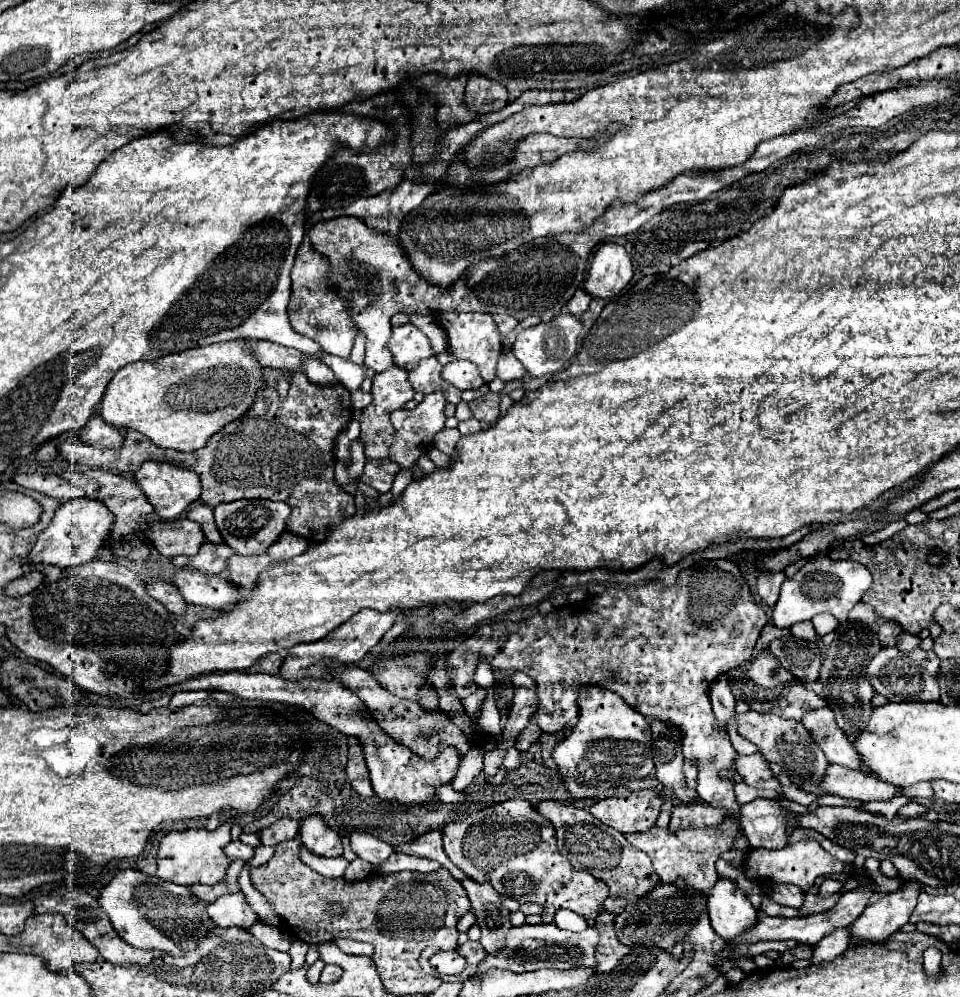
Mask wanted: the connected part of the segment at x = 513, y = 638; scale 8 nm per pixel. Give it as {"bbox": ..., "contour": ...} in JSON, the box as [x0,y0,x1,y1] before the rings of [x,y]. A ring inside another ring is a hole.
{"bbox":[446,558,768,816],"contour":[[[722,558],[722,560],[712,560],[712,562],[708,562],[708,564],[700,564],[700,566],[692,566],[692,568],[682,570],[682,572],[678,574],[676,584],[670,586],[670,588],[666,588],[666,586],[662,586],[662,584],[658,584],[658,582],[650,582],[650,584],[642,584],[642,586],[628,586],[628,588],[620,588],[620,590],[618,590],[618,588],[608,588],[608,590],[602,592],[600,596],[586,598],[586,600],[582,600],[582,602],[574,602],[574,604],[568,604],[568,606],[554,608],[548,616],[536,614],[536,616],[532,616],[530,620],[522,620],[522,622],[498,622],[498,624],[480,626],[472,636],[468,636],[458,648],[454,648],[454,650],[446,656],[446,674],[448,674],[450,688],[452,688],[452,692],[456,694],[458,700],[464,700],[466,696],[470,696],[472,692],[476,692],[476,690],[480,688],[480,686],[474,682],[474,672],[476,672],[480,660],[486,660],[486,662],[492,666],[492,672],[494,672],[494,676],[496,676],[496,682],[504,682],[504,684],[506,684],[508,678],[512,678],[512,674],[514,674],[516,670],[528,674],[528,676],[536,682],[536,692],[538,692],[538,710],[534,712],[534,716],[532,716],[530,720],[532,720],[534,724],[538,724],[538,726],[542,728],[542,732],[546,732],[546,734],[554,734],[554,732],[566,728],[570,722],[574,722],[574,720],[578,718],[578,697],[576,690],[578,690],[580,686],[584,686],[584,684],[596,684],[596,686],[600,686],[600,688],[614,690],[614,692],[618,692],[618,694],[624,698],[624,702],[628,702],[632,708],[636,708],[638,712],[642,712],[646,718],[664,720],[664,722],[670,722],[670,724],[676,724],[676,726],[682,728],[682,732],[684,732],[684,758],[686,758],[686,760],[692,760],[692,762],[698,766],[698,770],[700,770],[700,774],[698,774],[698,788],[696,788],[698,796],[700,796],[704,802],[712,804],[712,806],[722,806],[722,808],[726,808],[726,810],[728,810],[728,816],[738,816],[738,808],[740,808],[740,806],[738,806],[738,802],[736,802],[736,798],[734,798],[734,792],[732,792],[732,788],[734,788],[736,782],[734,782],[732,778],[722,778],[722,776],[720,776],[722,770],[734,770],[734,760],[736,760],[738,754],[736,754],[736,750],[732,748],[728,734],[726,734],[726,732],[714,730],[714,712],[712,712],[712,704],[710,704],[708,692],[710,692],[710,684],[712,684],[720,674],[728,672],[730,668],[738,666],[740,662],[744,662],[744,660],[748,660],[748,658],[752,656],[752,650],[754,650],[754,646],[756,646],[756,640],[758,640],[758,636],[760,636],[760,632],[762,632],[762,628],[764,628],[766,624],[768,624],[768,616],[766,616],[764,608],[762,608],[760,604],[754,602],[754,596],[752,596],[748,584],[746,584],[746,580],[744,580],[744,576],[742,576],[738,564],[736,564],[734,560]],[[708,602],[712,602],[712,642],[708,642],[708,622],[704,622],[704,610],[708,610]]]}

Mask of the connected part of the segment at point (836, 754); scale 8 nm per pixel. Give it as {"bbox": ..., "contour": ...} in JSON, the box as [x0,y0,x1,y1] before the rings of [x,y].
{"bbox":[802,706,860,768],"contour":[[[830,706],[820,710],[812,710],[804,714],[802,724],[810,730],[812,738],[824,752],[830,764],[840,764],[846,768],[860,768],[860,758],[848,740],[848,736],[836,724],[836,716],[832,714]]]}

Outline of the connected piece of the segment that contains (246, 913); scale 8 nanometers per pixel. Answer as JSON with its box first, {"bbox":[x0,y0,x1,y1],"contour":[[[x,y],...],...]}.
{"bbox":[208,892,258,928],"contour":[[[242,892],[220,896],[216,902],[208,904],[208,914],[220,928],[250,928],[258,918],[258,914],[250,908]]]}

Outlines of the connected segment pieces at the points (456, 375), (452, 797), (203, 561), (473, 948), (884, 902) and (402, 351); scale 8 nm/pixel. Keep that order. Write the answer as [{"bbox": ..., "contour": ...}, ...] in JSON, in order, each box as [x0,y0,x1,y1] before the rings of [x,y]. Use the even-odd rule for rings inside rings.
[{"bbox":[442,360,484,390],"contour":[[[454,360],[444,366],[442,376],[446,382],[454,384],[458,390],[478,390],[484,386],[478,368],[468,360]]]},{"bbox":[436,784,464,804],"contour":[[[448,784],[448,786],[440,786],[440,790],[436,790],[436,796],[438,796],[442,802],[452,802],[452,804],[464,800],[464,794],[452,790],[450,784]]]},{"bbox":[172,542,234,572],"contour":[[[204,542],[200,552],[196,556],[176,556],[172,562],[176,568],[182,568],[186,566],[186,562],[198,562],[198,568],[204,570],[204,572],[210,572],[210,570],[216,570],[214,562],[216,560],[226,560],[230,558],[234,552],[226,546],[226,544],[212,544],[212,542]]]},{"bbox":[441,940,486,981],"contour":[[[468,940],[468,942],[464,944],[464,946],[458,946],[458,952],[460,952],[460,954],[462,954],[462,956],[466,958],[466,962],[468,962],[468,967],[461,973],[461,978],[459,976],[445,976],[446,978],[441,978],[443,981],[465,981],[476,972],[478,964],[480,964],[480,962],[482,962],[482,958],[486,956],[486,952],[484,952],[482,944],[480,944],[480,942],[472,942],[472,940]]]},{"bbox":[850,880,920,942],"contour":[[[908,880],[902,882],[902,886],[896,892],[886,894],[872,906],[866,906],[858,920],[850,926],[852,940],[880,942],[898,932],[904,924],[908,924],[912,906],[916,906],[916,894],[920,894],[920,890],[920,882]]]},{"bbox":[388,324,430,370],"contour":[[[414,324],[392,328],[392,338],[388,342],[388,348],[394,354],[394,362],[398,368],[404,368],[404,370],[416,368],[420,362],[420,356],[428,356],[428,346],[430,346],[428,336],[422,330],[418,330]]]}]

